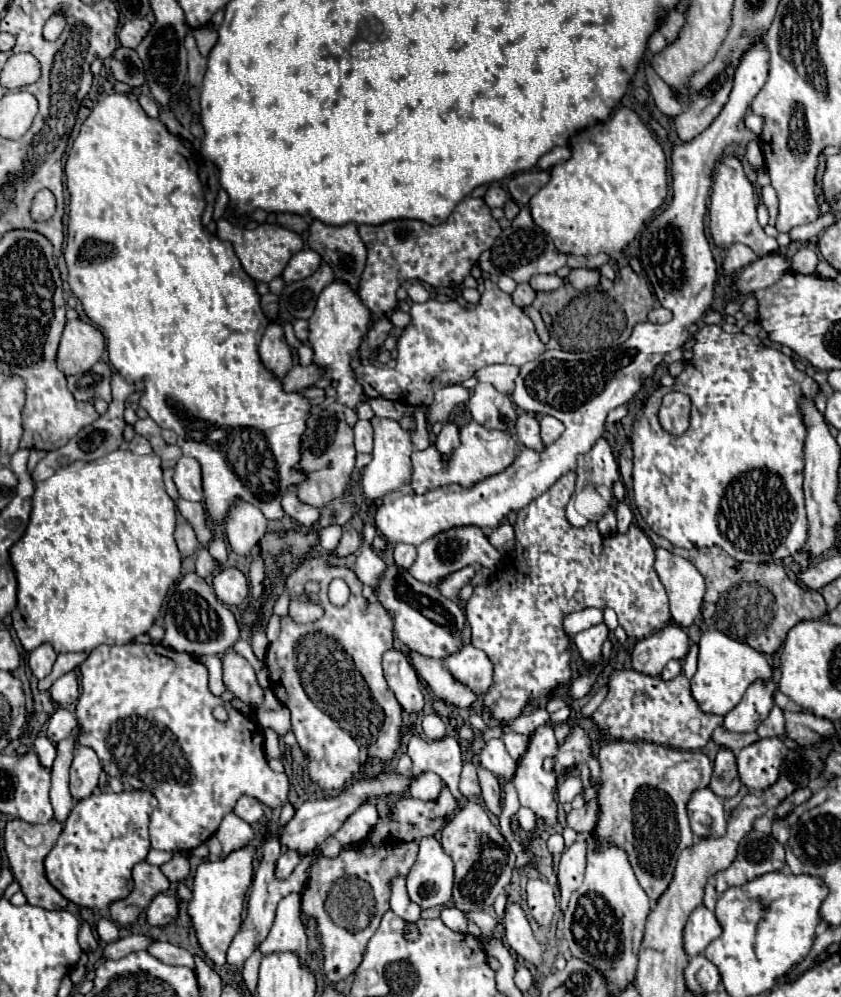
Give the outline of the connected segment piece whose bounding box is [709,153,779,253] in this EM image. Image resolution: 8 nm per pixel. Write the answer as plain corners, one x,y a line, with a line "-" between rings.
735,153
725,155
717,165
717,175
711,185
711,201
709,201
709,229
717,247
729,247
731,243
745,243
755,253
777,253
779,243
765,235
763,227
757,223
755,215
755,193
753,185
745,175
741,159

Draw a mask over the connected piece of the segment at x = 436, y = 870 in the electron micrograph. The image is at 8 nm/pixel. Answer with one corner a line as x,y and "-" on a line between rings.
423,837
415,867
409,871
407,891
423,909
441,907
451,901
453,861
435,837

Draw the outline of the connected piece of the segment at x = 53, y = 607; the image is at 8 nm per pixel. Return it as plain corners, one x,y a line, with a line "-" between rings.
115,449
109,455
89,461
89,463
85,463
85,461
69,463
67,467
57,469
49,479
37,481
35,493
31,497
31,519
25,529
25,535
9,549
9,561
15,571
15,577
17,577
17,609
11,613
11,617
13,617
13,629
23,645
23,649
33,651
41,643
49,643
49,645
53,645
53,649
57,653
67,653
67,651
79,653
79,651
91,651
101,643
125,645
133,637
145,633
153,625
157,613
161,611
161,605
163,605
163,599
165,599
169,587
181,575
181,555
175,545
173,531
175,531
175,503
165,493
161,459
155,453
135,455
129,449

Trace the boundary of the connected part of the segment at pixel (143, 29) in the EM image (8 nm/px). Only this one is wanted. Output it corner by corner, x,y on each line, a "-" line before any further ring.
133,19
133,21
127,21
121,31
119,31
119,41
123,47
131,47
135,49
141,41
143,41
143,35
147,35
149,31
149,23
145,19

